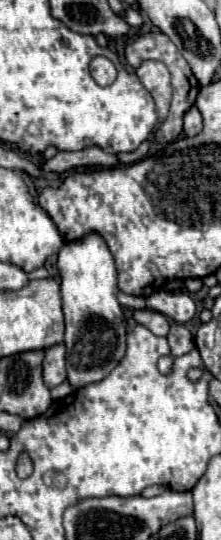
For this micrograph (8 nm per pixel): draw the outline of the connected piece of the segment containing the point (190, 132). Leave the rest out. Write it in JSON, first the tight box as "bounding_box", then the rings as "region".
{"bounding_box":[183,106,203,136],"region":[[[191,106],[191,110],[187,110],[187,114],[185,114],[183,130],[185,130],[185,134],[187,134],[187,136],[195,136],[195,134],[199,134],[199,132],[201,132],[201,128],[203,128],[201,112],[199,112],[195,106]]]}

